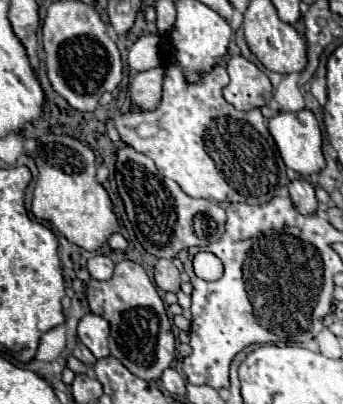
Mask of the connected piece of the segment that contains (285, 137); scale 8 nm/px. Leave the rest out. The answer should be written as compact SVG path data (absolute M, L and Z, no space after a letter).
M310 110L276 114L272 120L268 120L268 128L270 128L270 134L276 140L276 146L280 150L280 156L282 156L284 164L288 168L292 168L294 172L298 172L302 176L310 176L314 172L320 172L326 166L326 160L322 156L320 126L318 126L318 122L316 122L316 118Z

